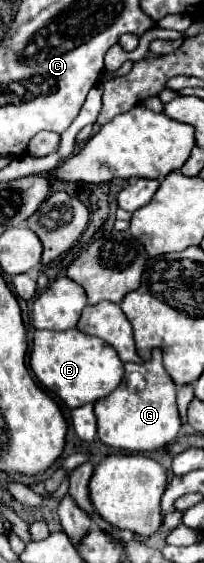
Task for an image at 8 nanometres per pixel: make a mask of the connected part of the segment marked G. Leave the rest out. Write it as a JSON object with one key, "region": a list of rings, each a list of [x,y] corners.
{"region":[[[153,349],[153,357],[141,365],[127,363],[125,379],[121,381],[121,385],[107,397],[95,401],[95,415],[97,437],[109,447],[137,453],[171,445],[181,433],[181,419],[175,405],[175,383],[163,367],[161,351]]]}

